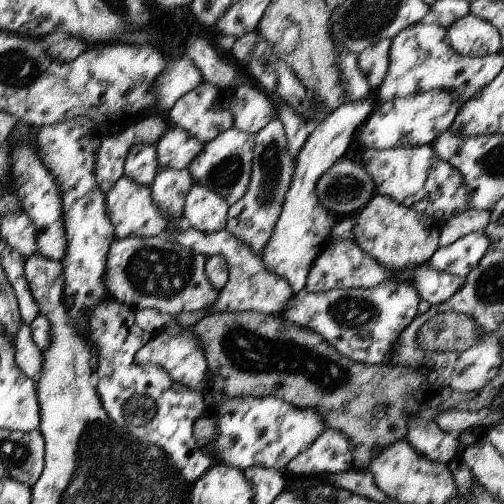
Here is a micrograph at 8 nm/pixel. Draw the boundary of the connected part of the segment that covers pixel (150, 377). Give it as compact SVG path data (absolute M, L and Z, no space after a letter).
M113 298L102 300L101 304L91 311L86 328L99 356L99 364L94 372L98 373L99 382L96 390L100 394L105 412L114 422L117 420L117 424L131 436L160 448L176 468L182 482L194 484L208 468L216 464L216 458L210 452L206 452L193 436L195 423L200 416L209 412L207 396L175 382L162 366L135 363L135 355L151 340L153 333L141 330L136 325L135 313L124 304L118 303Z

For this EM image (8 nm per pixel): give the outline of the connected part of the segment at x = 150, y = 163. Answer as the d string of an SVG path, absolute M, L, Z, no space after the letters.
M137 143L130 148L124 167L126 177L152 186L159 168L155 145Z

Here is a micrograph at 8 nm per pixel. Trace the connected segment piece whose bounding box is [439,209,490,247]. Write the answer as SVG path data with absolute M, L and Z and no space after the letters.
M468 209L464 213L451 217L442 223L439 235L439 247L446 247L456 242L468 233L478 233L484 230L490 216L481 214L474 209Z

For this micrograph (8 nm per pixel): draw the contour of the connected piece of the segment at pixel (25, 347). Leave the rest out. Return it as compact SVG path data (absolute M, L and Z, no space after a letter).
M28 324L21 325L15 339L16 362L21 372L32 381L37 382L43 368L43 354L32 339L32 330Z

